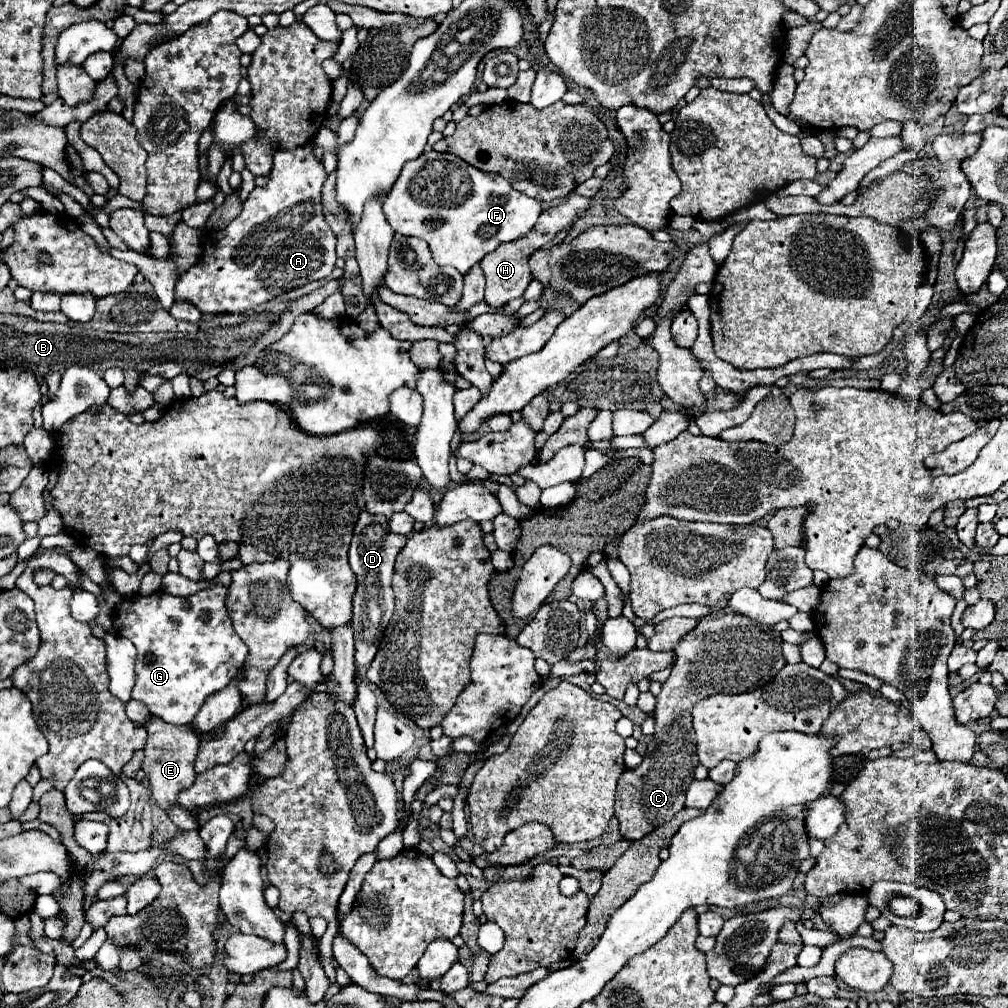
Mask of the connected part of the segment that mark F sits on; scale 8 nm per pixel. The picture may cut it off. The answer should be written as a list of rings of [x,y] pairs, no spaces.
[[[431,150],[403,166],[383,202],[383,212],[393,232],[425,240],[437,264],[449,264],[465,276],[499,244],[527,236],[541,214],[541,204],[513,190],[499,174],[477,170],[453,154]]]

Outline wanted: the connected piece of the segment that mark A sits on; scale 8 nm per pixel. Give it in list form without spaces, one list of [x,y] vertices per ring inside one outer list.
[[[311,144],[293,152],[277,152],[273,172],[263,188],[255,188],[241,214],[223,230],[207,232],[203,236],[205,254],[187,272],[181,274],[175,300],[191,302],[201,314],[243,314],[275,296],[303,286],[305,282],[321,280],[335,268],[335,234],[329,230],[321,210],[321,186],[327,178],[323,164],[311,154]]]

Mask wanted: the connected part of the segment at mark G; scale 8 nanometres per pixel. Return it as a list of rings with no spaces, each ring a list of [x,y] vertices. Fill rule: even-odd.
[[[213,584],[207,590],[199,590],[183,598],[175,598],[163,590],[157,590],[149,596],[127,596],[113,610],[113,628],[121,636],[129,638],[137,648],[137,684],[133,688],[133,700],[143,702],[149,712],[161,718],[163,722],[175,726],[191,724],[205,698],[223,690],[241,668],[241,662],[245,662],[249,650],[231,626],[231,618],[225,608],[227,594],[229,590],[221,584]]]

